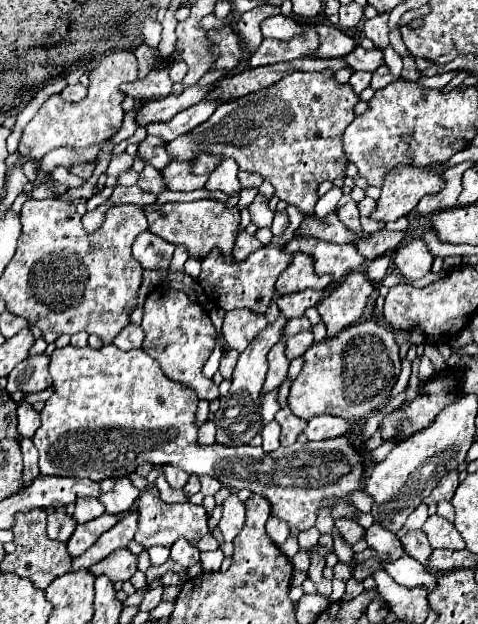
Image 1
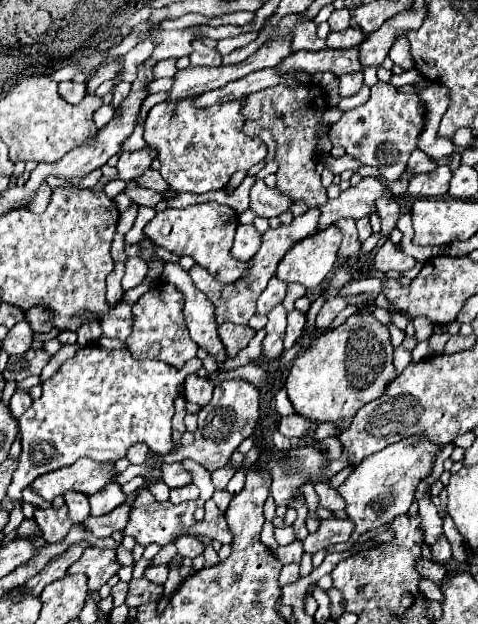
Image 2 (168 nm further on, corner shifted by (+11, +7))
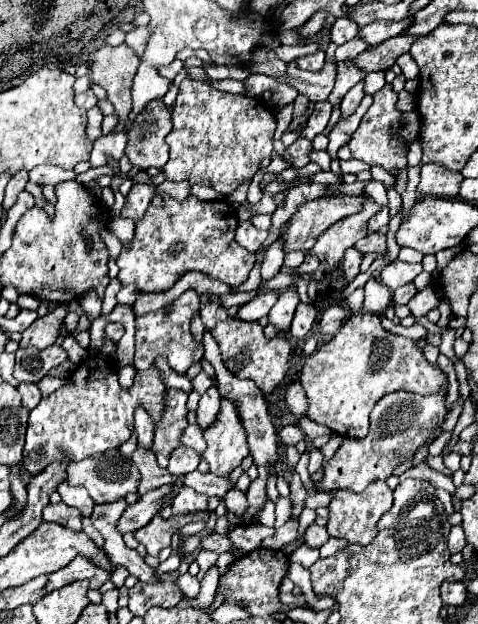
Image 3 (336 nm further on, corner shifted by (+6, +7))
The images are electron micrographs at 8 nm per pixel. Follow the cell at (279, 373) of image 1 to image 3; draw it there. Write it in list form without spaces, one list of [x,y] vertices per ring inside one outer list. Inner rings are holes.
[[[292,286],[292,288],[282,290],[278,302],[272,306],[272,310],[270,310],[270,314],[268,314],[268,320],[270,320],[270,324],[272,324],[280,334],[284,334],[284,332],[290,330],[292,316],[294,316],[294,310],[296,310],[298,302],[300,302],[298,292],[296,292],[296,288]]]

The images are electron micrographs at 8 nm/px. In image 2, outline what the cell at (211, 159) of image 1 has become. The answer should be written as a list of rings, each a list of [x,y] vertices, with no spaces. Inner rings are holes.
[[[183,98],[183,102],[163,102],[149,110],[145,120],[145,142],[159,150],[161,174],[171,190],[191,194],[221,190],[237,170],[249,170],[267,156],[267,146],[259,138],[243,134],[243,104],[243,98],[239,98],[215,102],[201,110],[193,106],[193,98]]]

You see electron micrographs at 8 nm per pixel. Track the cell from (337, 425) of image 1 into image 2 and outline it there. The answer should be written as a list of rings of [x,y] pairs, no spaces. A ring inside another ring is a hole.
[[[301,414],[285,416],[285,418],[279,420],[279,432],[283,436],[287,436],[287,438],[293,438],[293,436],[301,438],[301,436],[305,436],[307,430],[309,430],[309,426],[311,426],[311,422],[307,418],[303,418]]]

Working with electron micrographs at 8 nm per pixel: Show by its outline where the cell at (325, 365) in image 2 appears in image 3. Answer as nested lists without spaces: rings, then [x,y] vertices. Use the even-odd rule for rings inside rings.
[[[368,312],[350,316],[330,342],[308,356],[300,380],[308,398],[308,418],[348,438],[364,438],[368,434],[368,412],[384,394],[396,390],[432,394],[448,384],[446,374],[426,362],[414,340],[388,332],[382,326],[382,318]]]

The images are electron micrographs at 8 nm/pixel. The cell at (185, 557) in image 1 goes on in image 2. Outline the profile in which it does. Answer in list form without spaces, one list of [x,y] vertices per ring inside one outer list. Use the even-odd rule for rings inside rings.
[[[179,536],[175,540],[175,546],[181,556],[189,556],[189,558],[197,558],[205,550],[205,544],[201,542],[201,538],[195,538],[195,536]]]

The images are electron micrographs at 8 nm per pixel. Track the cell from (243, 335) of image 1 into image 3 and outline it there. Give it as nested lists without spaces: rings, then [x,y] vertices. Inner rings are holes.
[[[234,320],[234,322],[222,322],[212,330],[212,336],[218,340],[222,360],[228,366],[228,370],[240,378],[250,378],[256,382],[256,386],[264,392],[270,394],[278,384],[284,382],[284,376],[290,368],[290,342],[282,336],[276,338],[266,338],[262,334],[262,326],[258,322],[244,322],[244,320]]]

